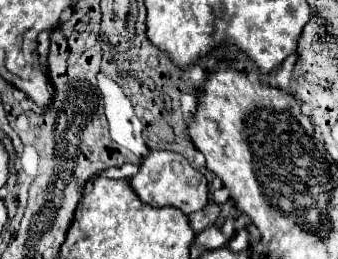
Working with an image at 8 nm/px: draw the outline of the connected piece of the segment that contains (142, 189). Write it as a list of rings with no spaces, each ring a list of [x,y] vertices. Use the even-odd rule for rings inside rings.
[[[151,151],[143,159],[139,173],[131,179],[131,187],[135,189],[135,193],[139,195],[143,203],[153,205],[153,207],[171,205],[171,207],[181,209],[185,215],[201,211],[209,199],[209,187],[207,187],[205,175],[193,169],[183,155],[173,153],[173,151]]]

